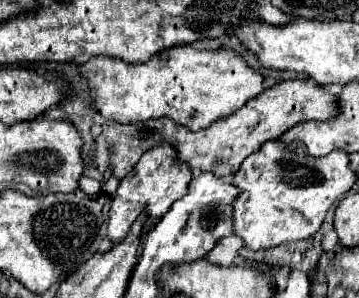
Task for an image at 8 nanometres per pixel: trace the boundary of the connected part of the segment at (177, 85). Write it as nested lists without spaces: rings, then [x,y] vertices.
[[[191,44],[163,50],[145,64],[97,56],[81,64],[81,74],[89,80],[91,100],[99,114],[119,124],[137,124],[165,116],[189,130],[203,130],[265,90],[265,76],[253,70],[235,50],[199,50]]]

